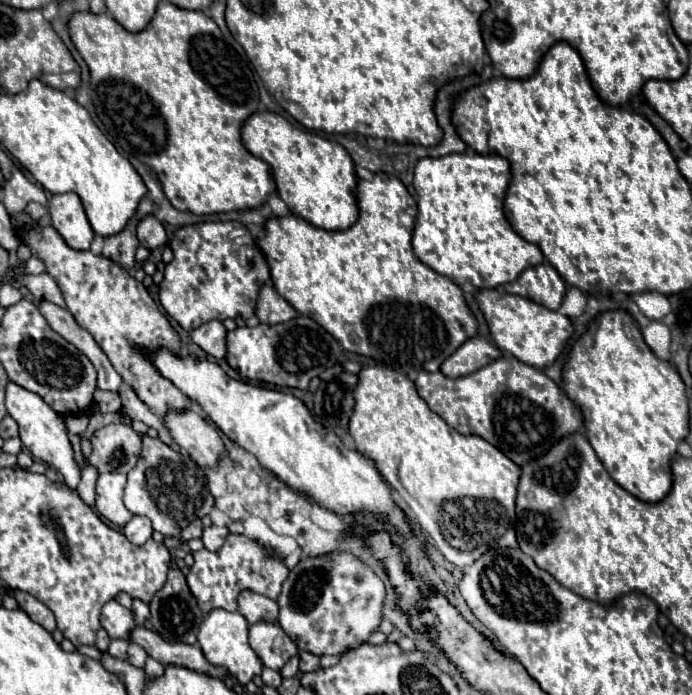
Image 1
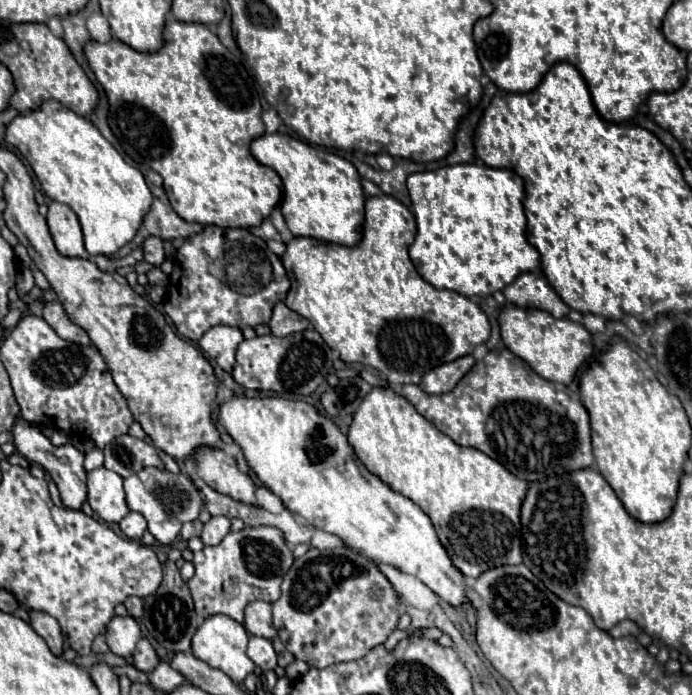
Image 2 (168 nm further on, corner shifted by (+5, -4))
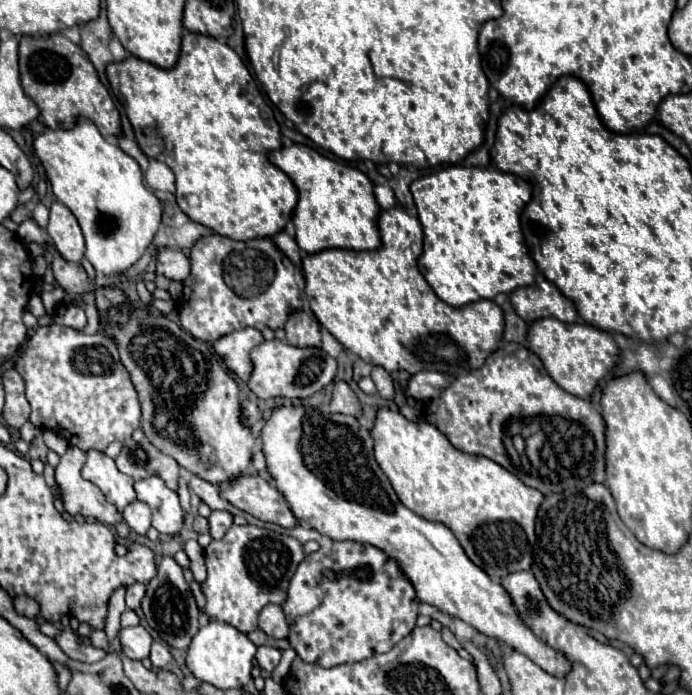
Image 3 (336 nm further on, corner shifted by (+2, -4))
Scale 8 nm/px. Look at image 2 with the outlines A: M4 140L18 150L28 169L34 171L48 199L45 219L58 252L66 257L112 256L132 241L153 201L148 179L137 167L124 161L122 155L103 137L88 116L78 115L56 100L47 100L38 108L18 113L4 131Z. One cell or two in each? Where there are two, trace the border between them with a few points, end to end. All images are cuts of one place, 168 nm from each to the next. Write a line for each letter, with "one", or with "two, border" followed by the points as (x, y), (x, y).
A: two, border (48, 201), (57, 200), (64, 202), (76, 215), (88, 256)

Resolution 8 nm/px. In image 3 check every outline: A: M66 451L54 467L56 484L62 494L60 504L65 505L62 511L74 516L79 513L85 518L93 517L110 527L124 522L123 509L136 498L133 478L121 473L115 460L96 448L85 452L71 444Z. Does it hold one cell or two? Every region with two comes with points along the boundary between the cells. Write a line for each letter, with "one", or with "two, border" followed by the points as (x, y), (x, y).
A: two, border (86, 452), (84, 463), (80, 468), (80, 474), (92, 482), (121, 512)

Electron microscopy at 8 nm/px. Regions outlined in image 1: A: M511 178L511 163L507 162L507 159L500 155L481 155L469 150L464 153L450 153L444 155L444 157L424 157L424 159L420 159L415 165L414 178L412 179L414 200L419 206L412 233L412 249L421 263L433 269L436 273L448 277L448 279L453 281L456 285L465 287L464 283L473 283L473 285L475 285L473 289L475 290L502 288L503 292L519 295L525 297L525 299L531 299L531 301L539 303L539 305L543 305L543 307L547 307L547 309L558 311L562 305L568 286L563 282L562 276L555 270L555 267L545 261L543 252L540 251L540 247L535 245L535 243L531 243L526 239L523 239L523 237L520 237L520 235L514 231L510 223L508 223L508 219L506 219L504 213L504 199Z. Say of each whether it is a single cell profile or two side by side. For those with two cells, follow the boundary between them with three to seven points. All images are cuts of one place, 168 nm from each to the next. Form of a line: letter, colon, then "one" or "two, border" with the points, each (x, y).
A: two, border (544, 261), (533, 267), (529, 266), (517, 278), (507, 282), (502, 288)

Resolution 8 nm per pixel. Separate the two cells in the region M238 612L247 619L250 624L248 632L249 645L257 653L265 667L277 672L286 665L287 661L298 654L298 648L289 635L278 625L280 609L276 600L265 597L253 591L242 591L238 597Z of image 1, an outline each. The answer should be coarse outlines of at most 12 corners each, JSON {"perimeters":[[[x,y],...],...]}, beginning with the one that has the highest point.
{"perimeters":[[[242,591],[238,612],[249,624],[276,623],[276,600],[253,591]],[[278,622],[250,624],[248,641],[263,665],[281,671],[298,654]]]}

